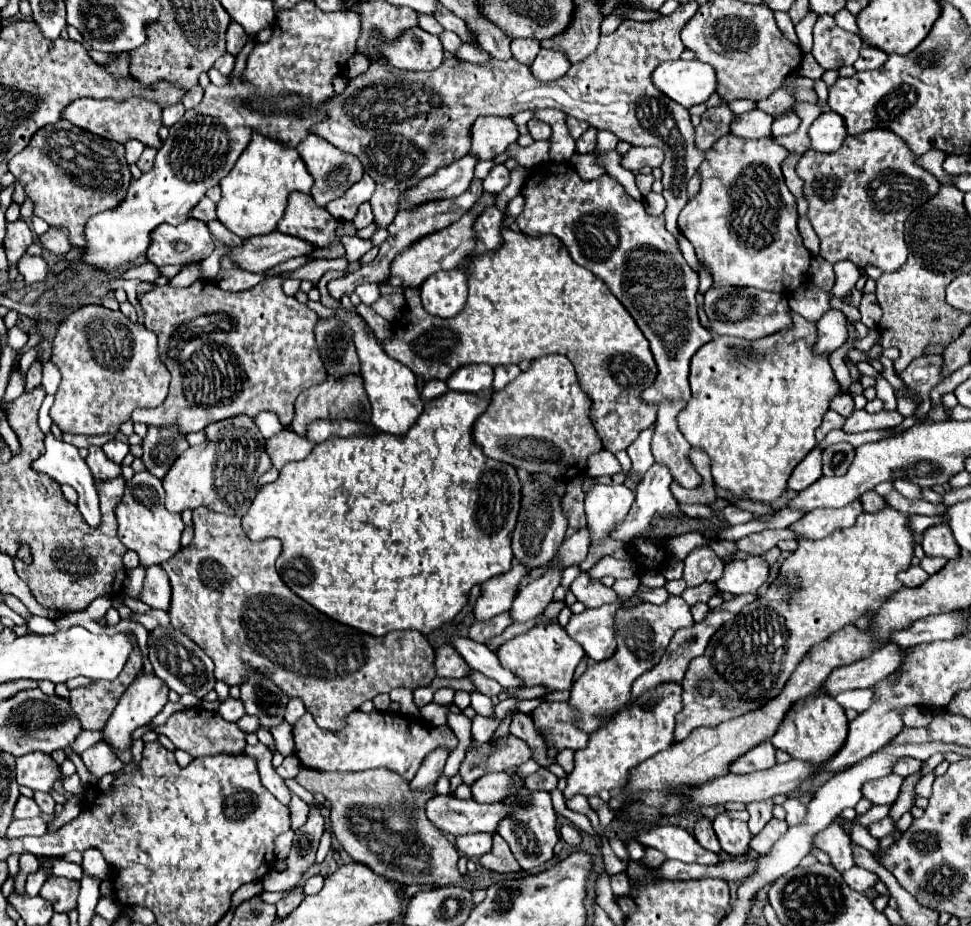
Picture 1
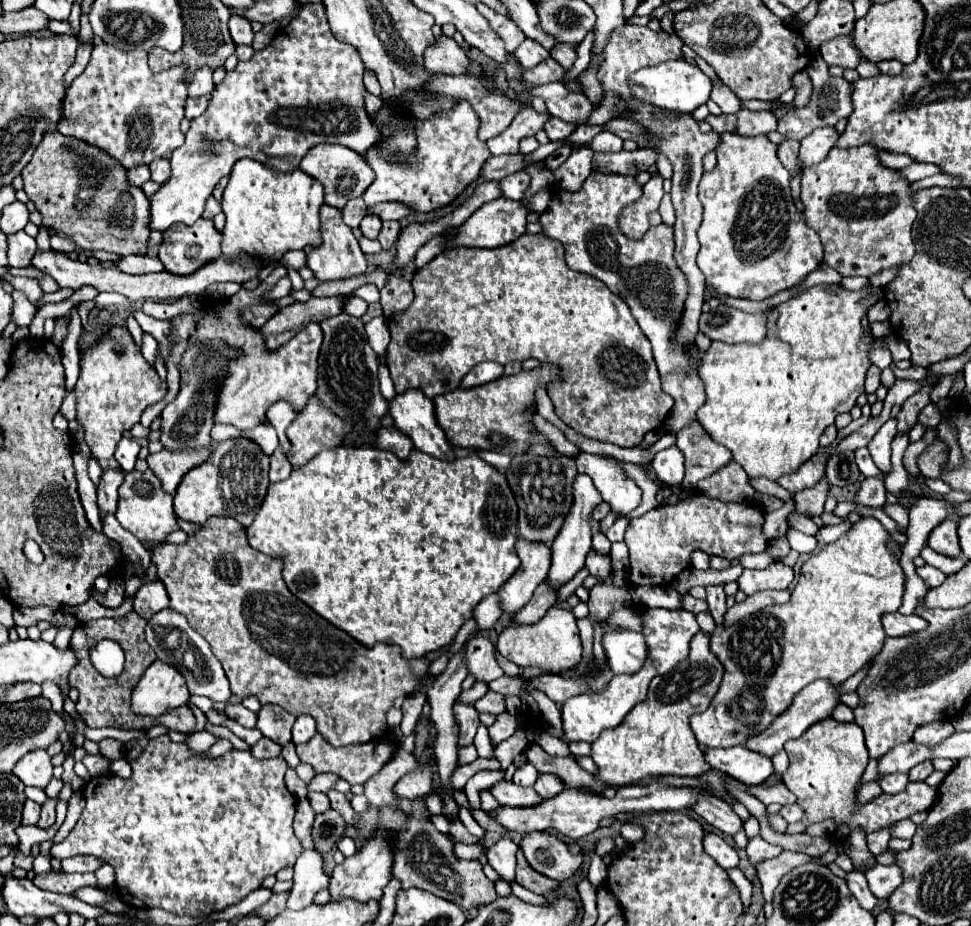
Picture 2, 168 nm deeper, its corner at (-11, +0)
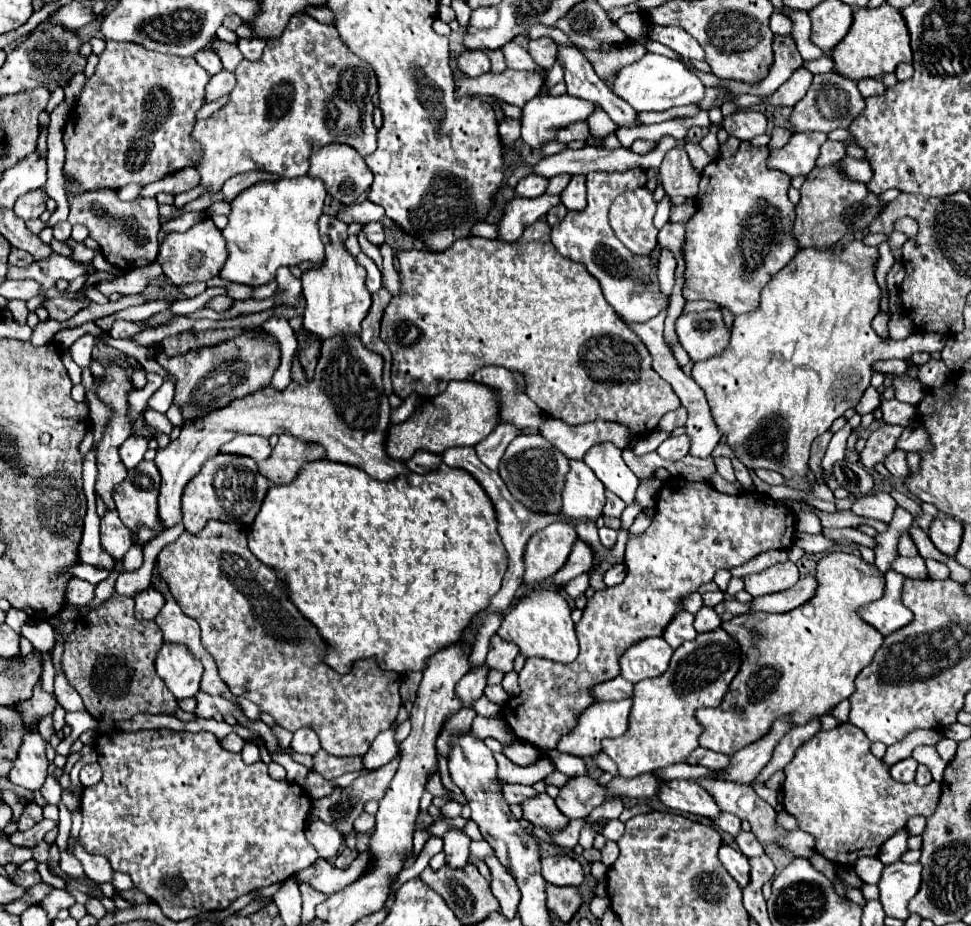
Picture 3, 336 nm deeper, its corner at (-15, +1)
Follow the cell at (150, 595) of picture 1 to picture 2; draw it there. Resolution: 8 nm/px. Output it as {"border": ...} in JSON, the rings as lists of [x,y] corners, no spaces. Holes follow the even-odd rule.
{"border":[[[156,580],[154,584],[152,582],[144,584],[136,592],[136,596],[134,596],[134,610],[144,620],[150,620],[150,616],[160,612],[162,608],[168,608],[168,594],[166,594],[164,584],[160,580]]]}

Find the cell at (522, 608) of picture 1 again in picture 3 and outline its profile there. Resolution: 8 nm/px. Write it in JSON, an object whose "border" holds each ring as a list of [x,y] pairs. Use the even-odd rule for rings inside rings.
{"border":[[[570,461],[570,473],[564,485],[562,495],[562,517],[564,523],[574,525],[574,521],[596,521],[602,515],[602,507],[606,503],[606,489],[588,471],[584,461]]]}

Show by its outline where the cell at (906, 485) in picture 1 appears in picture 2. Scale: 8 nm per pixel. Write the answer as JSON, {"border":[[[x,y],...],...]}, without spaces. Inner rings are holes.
{"border":[[[890,418],[890,420],[874,434],[874,438],[868,442],[868,452],[870,452],[872,460],[874,460],[874,464],[876,464],[884,474],[892,471],[890,444],[892,444],[892,438],[894,438],[894,428],[896,428],[896,420]]]}

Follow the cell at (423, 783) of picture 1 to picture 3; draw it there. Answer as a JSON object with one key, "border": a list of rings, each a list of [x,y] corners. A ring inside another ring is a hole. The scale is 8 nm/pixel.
{"border":[[[486,665],[478,671],[468,671],[464,679],[460,679],[460,683],[456,685],[456,697],[464,707],[474,707],[474,703],[482,697],[482,691],[486,687],[486,673]]]}

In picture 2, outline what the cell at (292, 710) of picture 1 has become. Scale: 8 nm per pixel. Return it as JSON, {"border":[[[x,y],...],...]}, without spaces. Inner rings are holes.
{"border":[[[298,716],[292,728],[292,742],[294,744],[304,744],[316,734],[316,722],[310,716]]]}

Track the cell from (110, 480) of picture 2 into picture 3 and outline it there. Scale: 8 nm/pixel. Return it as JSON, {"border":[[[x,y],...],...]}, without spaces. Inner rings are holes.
{"border":[[[116,509],[106,511],[106,515],[102,517],[100,531],[102,531],[102,547],[114,559],[122,559],[126,555],[126,551],[134,545],[134,535],[132,535],[132,531],[128,531],[124,527]]]}

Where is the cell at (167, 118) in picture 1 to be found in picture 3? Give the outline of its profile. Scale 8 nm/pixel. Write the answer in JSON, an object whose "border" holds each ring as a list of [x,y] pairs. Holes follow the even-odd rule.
{"border":[[[222,69],[218,75],[210,77],[210,81],[208,81],[208,85],[206,85],[206,103],[212,103],[212,101],[228,95],[234,85],[236,85],[234,73]]]}

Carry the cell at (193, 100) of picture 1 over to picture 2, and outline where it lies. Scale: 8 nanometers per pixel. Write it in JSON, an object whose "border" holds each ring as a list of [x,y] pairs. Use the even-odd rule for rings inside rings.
{"border":[[[204,66],[196,72],[196,76],[192,78],[190,86],[188,86],[188,94],[190,96],[204,96],[208,92],[214,90],[214,82],[212,82],[212,68]]]}

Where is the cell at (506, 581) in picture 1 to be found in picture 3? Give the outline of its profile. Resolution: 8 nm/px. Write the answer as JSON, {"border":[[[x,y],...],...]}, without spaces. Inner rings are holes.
{"border":[[[552,523],[552,525],[536,531],[530,537],[530,541],[526,545],[526,551],[524,551],[524,567],[526,567],[524,585],[526,587],[536,587],[540,581],[552,577],[566,563],[576,537],[578,537],[576,531],[570,525],[566,525],[566,523]]]}

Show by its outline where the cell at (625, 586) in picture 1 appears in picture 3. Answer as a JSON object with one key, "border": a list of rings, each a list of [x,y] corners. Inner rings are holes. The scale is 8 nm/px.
{"border":[[[648,637],[630,645],[620,657],[620,675],[630,683],[658,677],[668,669],[674,649],[662,637]]]}

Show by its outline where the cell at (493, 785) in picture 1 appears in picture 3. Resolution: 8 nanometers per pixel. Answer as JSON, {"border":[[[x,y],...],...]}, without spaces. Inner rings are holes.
{"border":[[[546,793],[524,799],[520,803],[520,807],[522,807],[524,819],[528,819],[532,825],[538,825],[538,827],[548,829],[548,831],[562,829],[568,823],[566,815],[560,815],[560,809],[552,801],[552,797],[548,797]]]}

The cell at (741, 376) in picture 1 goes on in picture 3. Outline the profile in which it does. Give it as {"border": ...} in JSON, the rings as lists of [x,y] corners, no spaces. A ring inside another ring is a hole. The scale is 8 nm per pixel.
{"border":[[[852,241],[844,247],[844,251],[840,255],[832,255],[830,249],[816,249],[816,247],[808,247],[802,249],[800,255],[796,255],[796,259],[792,259],[792,263],[788,263],[788,267],[784,267],[782,271],[778,271],[772,277],[772,283],[768,283],[768,289],[764,287],[764,295],[760,301],[760,307],[744,313],[744,315],[736,315],[734,317],[734,329],[732,329],[732,339],[730,339],[730,347],[726,347],[724,353],[706,359],[706,361],[698,361],[692,367],[692,377],[694,381],[704,389],[706,399],[710,403],[712,409],[712,417],[714,423],[718,425],[718,429],[722,431],[722,435],[728,439],[730,447],[734,449],[734,453],[738,455],[738,459],[748,467],[748,469],[772,469],[782,473],[788,481],[802,481],[806,475],[806,467],[808,467],[808,457],[810,457],[810,445],[812,441],[824,433],[826,429],[830,429],[832,421],[838,419],[840,415],[844,415],[844,411],[852,409],[858,405],[860,397],[864,395],[864,391],[870,387],[870,377],[872,377],[872,365],[876,361],[886,361],[886,359],[910,359],[912,353],[916,351],[924,351],[924,353],[934,353],[934,351],[942,351],[946,337],[938,335],[938,333],[924,333],[924,331],[916,331],[906,339],[894,341],[894,339],[884,339],[880,337],[874,329],[872,329],[872,319],[874,315],[880,311],[880,297],[882,297],[882,289],[874,279],[874,265],[878,259],[878,249],[876,247],[868,247],[862,241]]]}

